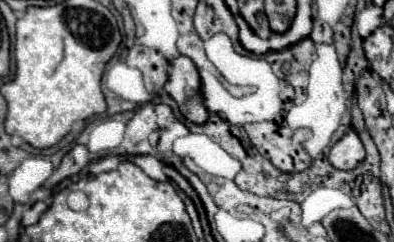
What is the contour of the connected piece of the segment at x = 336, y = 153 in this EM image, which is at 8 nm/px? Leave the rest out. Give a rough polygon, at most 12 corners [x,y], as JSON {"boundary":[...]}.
{"boundary":[[355,129],[329,151],[337,169],[355,169],[365,149]]}

